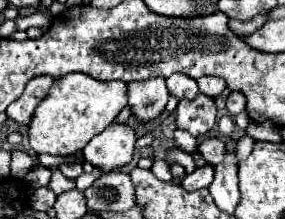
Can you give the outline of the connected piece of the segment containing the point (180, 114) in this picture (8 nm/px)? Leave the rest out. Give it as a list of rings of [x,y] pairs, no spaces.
[[[197,94],[193,100],[179,100],[175,108],[175,124],[181,130],[187,130],[193,136],[207,134],[217,122],[217,104],[215,98],[207,94]]]

